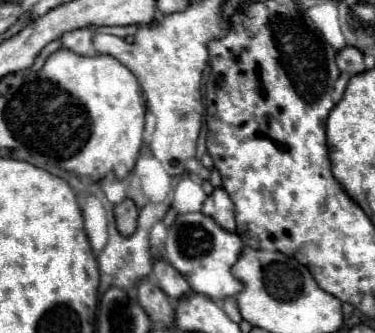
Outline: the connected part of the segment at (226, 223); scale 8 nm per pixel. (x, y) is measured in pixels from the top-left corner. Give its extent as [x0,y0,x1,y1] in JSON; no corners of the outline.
[201,188,235,232]

